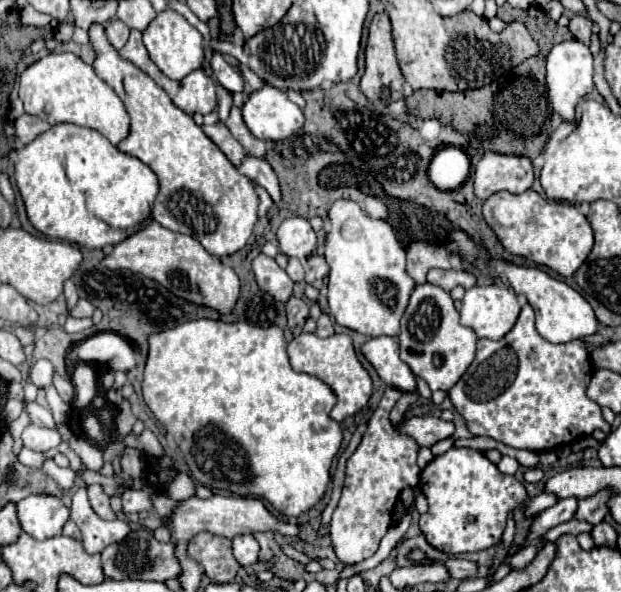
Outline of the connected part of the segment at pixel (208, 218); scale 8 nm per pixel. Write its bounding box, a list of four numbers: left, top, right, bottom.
[89,24,259,256]

